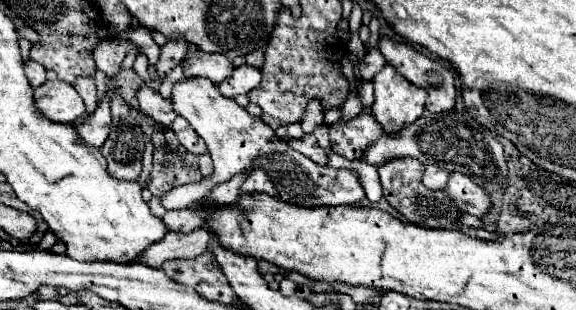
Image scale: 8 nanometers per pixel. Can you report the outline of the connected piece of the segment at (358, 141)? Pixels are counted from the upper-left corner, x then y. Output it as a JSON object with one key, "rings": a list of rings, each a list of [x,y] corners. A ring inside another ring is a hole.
{"rings":[[[365,106],[359,116],[351,118],[351,120],[337,120],[335,124],[329,126],[329,134],[331,134],[331,146],[337,154],[349,158],[349,160],[357,160],[357,156],[361,156],[365,144],[377,140],[383,130],[379,128],[371,106]]]}

